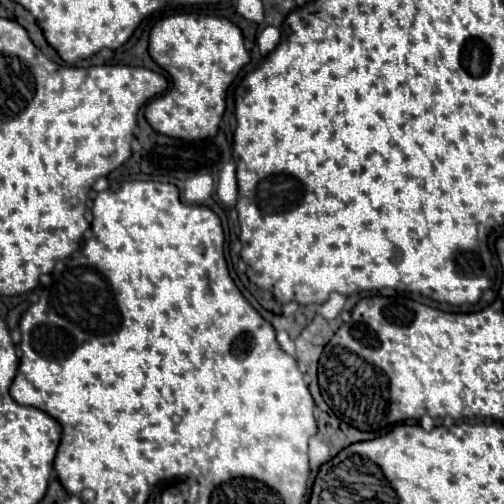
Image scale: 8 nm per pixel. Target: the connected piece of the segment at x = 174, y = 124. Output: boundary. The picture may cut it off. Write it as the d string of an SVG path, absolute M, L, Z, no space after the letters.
M170 15L150 31L150 57L172 77L172 87L146 105L144 115L150 127L178 139L214 137L226 109L226 89L250 61L242 31L224 17Z

